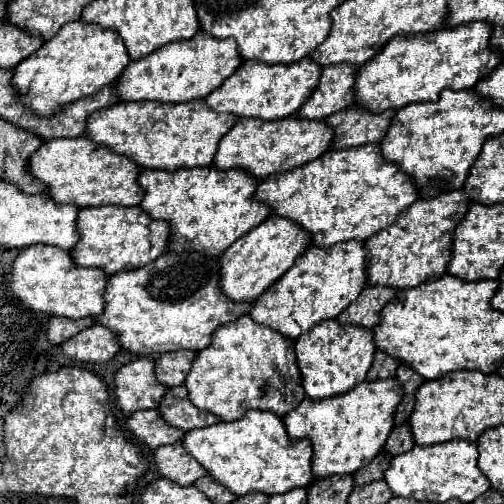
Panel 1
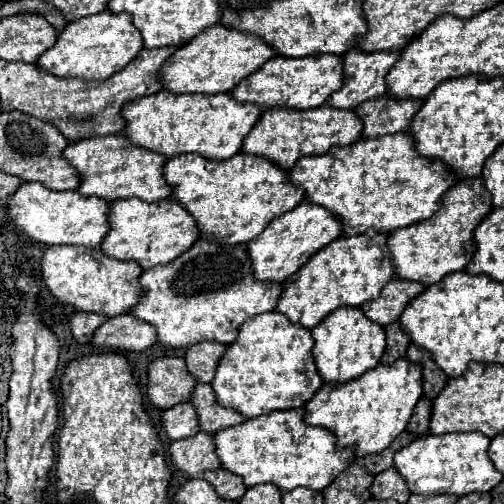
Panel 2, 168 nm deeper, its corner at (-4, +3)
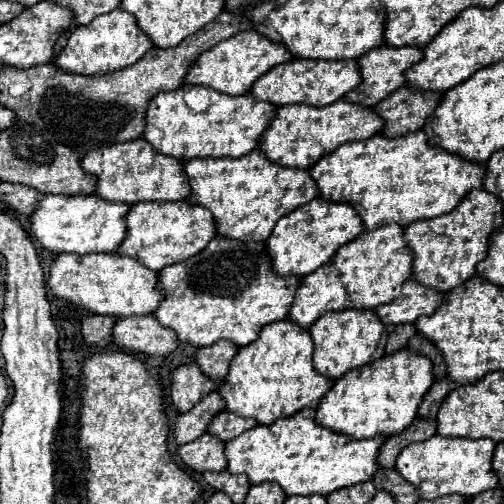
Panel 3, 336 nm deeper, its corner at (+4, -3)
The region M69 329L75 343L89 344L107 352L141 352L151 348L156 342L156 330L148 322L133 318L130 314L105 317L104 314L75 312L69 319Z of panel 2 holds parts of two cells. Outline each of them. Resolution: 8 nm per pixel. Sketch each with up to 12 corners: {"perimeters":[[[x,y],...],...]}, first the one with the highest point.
{"perimeters":[[[75,312],[69,329],[75,343],[91,343],[104,314]],[[127,313],[107,317],[92,346],[138,353],[156,342],[148,322]]]}

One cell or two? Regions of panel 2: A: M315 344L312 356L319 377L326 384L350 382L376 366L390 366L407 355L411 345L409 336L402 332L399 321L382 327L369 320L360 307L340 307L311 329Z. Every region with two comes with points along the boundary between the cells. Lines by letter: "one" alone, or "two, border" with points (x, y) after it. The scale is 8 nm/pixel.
A: two, border (384, 327), (385, 347), (379, 358), (379, 364)

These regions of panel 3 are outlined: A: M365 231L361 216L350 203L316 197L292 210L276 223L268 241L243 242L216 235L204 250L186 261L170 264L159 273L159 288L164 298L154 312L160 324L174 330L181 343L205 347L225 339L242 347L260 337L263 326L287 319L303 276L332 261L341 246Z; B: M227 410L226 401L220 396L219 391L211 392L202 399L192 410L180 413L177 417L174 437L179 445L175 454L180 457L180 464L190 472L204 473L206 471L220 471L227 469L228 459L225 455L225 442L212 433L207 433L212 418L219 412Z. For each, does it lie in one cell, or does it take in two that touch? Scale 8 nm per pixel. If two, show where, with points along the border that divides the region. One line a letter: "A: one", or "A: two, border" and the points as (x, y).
A: two, border (267, 241), (266, 247), (272, 268), (282, 275), (294, 274), (302, 277)
B: two, border (206, 433), (202, 433), (192, 441), (179, 445)

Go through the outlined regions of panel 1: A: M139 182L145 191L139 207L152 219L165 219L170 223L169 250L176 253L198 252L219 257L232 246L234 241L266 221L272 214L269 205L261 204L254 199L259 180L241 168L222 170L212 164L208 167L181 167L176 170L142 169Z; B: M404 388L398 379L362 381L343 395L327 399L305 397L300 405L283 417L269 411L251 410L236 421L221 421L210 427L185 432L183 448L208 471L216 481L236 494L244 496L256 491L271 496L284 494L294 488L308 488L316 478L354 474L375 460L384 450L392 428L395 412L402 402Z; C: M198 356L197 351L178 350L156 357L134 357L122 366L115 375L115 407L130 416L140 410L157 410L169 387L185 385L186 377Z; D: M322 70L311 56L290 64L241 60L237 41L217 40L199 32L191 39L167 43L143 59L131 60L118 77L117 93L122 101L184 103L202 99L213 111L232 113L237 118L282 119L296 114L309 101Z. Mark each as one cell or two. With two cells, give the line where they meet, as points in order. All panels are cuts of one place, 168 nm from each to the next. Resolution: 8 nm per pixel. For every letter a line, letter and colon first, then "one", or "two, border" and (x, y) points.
A: one
B: two, border (283, 417), (287, 435), (291, 439), (306, 437), (310, 441), (311, 471), (317, 477)
C: two, border (155, 359), (155, 375), (168, 388)
D: two, border (243, 60), (224, 80), (205, 99)

